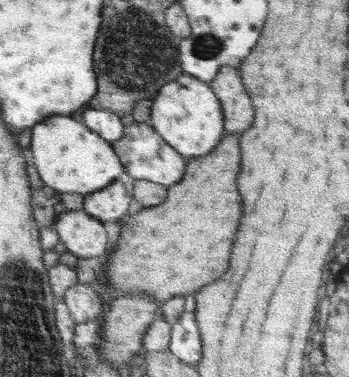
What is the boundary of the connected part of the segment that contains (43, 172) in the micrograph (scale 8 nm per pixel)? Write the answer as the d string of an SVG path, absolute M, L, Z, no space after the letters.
M70 116L44 119L32 127L30 138L30 152L39 179L58 192L86 196L101 191L118 178L125 178L124 165L113 145L88 125L72 120Z

